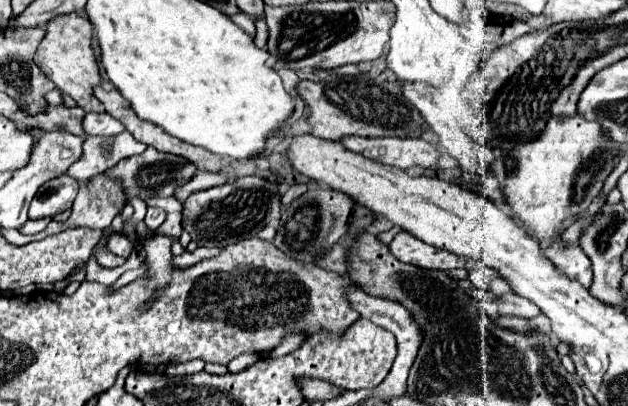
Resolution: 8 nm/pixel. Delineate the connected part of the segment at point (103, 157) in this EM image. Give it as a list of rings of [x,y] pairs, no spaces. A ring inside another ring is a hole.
[[[128,130],[120,132],[118,136],[94,136],[94,140],[88,138],[88,146],[84,146],[82,158],[76,160],[72,168],[68,168],[68,174],[78,182],[84,182],[110,170],[116,166],[116,162],[134,154],[142,154],[144,150],[146,146],[134,140]]]

